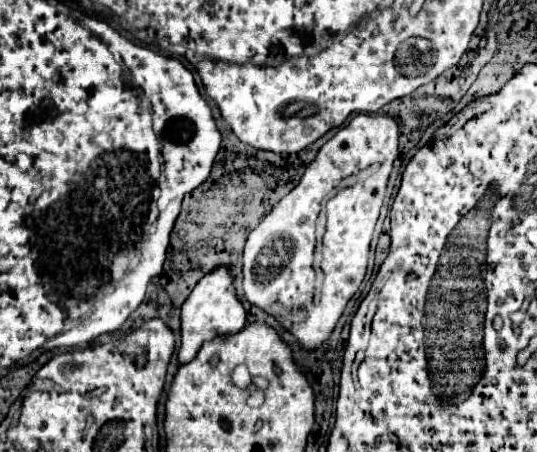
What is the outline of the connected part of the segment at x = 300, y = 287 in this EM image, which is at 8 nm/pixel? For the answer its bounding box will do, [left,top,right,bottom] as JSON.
[243,113,399,349]

